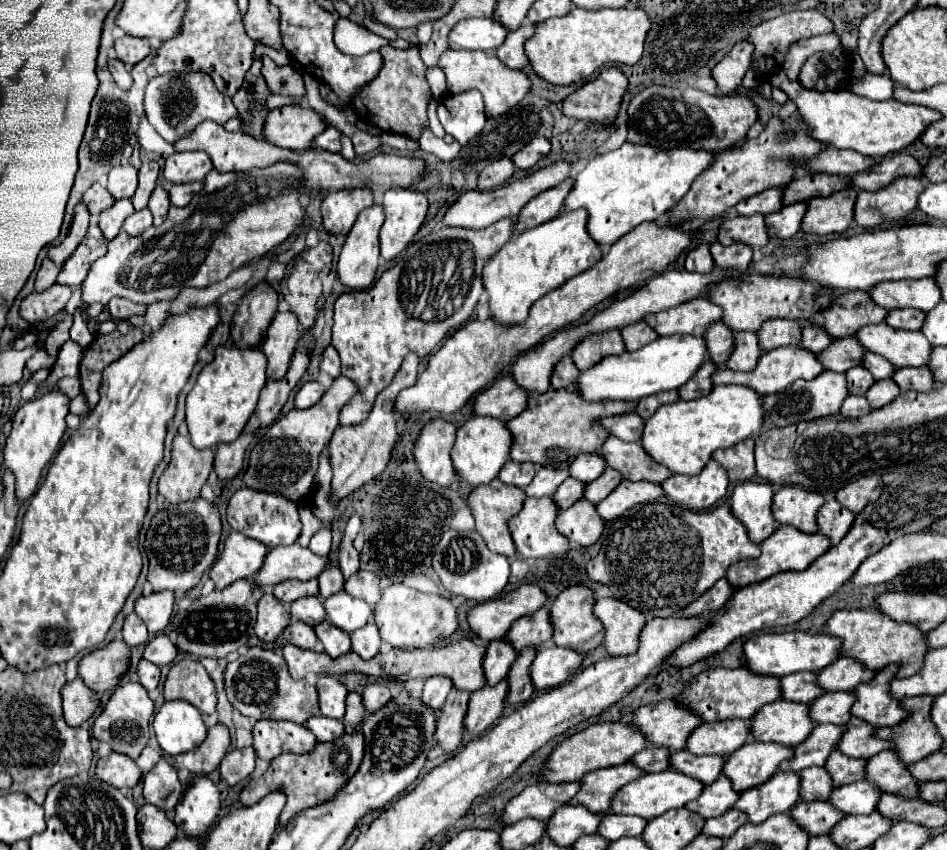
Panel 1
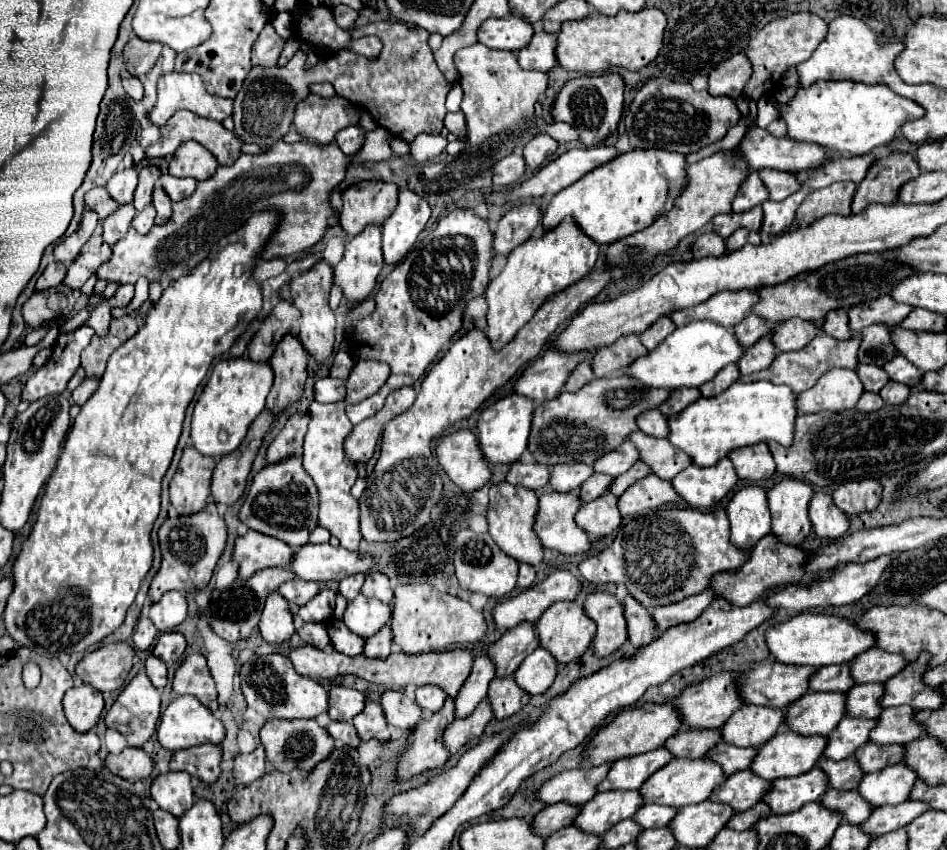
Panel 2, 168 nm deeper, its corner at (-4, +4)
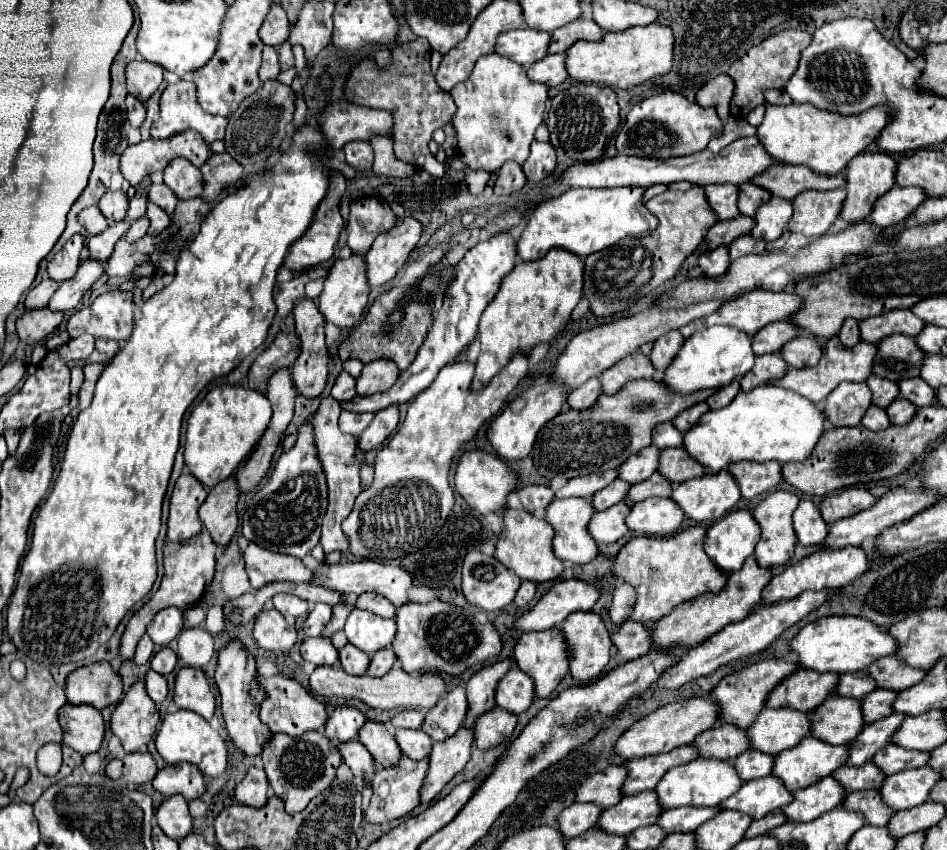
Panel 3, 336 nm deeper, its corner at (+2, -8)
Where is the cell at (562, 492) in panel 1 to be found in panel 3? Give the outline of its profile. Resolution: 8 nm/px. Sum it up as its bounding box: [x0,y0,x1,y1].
[591,480,629,510]

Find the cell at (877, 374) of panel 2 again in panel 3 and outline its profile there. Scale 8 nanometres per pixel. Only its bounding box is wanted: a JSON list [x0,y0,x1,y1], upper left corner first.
[867,376,899,406]

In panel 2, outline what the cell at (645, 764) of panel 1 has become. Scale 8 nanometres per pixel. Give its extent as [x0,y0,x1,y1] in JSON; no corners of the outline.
[665,728,723,758]

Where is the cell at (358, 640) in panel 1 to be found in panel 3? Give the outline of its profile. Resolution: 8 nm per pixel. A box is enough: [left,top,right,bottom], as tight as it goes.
[367,648,395,676]

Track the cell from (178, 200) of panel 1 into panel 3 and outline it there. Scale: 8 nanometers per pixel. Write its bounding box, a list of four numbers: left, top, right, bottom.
[147,184,179,214]

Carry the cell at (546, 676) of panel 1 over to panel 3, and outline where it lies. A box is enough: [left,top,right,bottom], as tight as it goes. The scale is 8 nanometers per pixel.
[495,664,535,714]

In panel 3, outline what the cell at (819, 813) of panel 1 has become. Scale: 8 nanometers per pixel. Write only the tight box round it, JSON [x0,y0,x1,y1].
[841,790,893,826]

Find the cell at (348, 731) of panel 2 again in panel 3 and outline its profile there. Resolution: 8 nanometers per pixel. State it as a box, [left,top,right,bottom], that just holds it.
[337,740,373,776]

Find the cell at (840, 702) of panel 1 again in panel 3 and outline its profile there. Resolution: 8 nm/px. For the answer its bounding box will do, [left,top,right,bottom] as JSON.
[861,690,897,724]

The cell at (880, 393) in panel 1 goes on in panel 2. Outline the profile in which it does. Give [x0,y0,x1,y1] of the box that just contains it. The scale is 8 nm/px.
[881,382,909,404]

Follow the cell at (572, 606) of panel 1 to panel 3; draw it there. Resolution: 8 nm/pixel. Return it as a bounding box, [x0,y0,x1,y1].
[513,626,569,698]

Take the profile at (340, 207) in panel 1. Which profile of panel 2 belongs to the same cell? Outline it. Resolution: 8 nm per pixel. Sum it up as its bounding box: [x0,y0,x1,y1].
[341,180,397,236]

